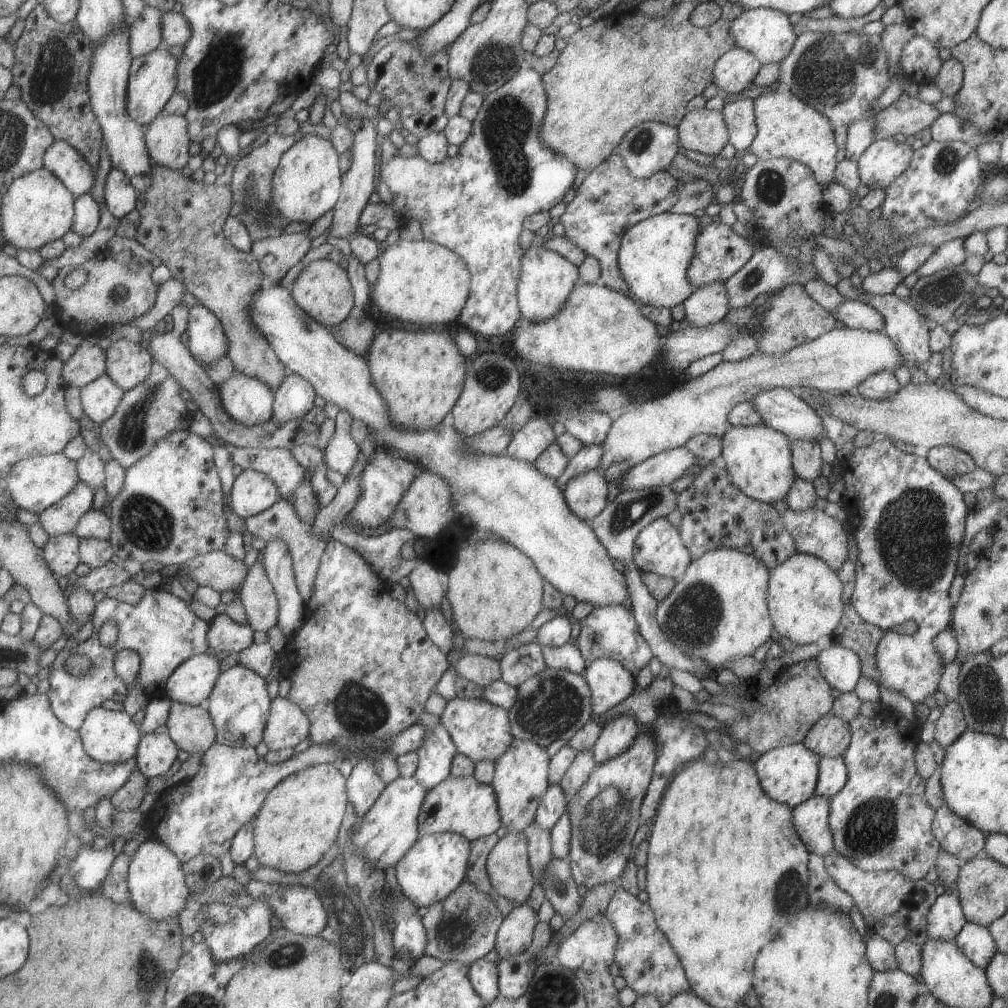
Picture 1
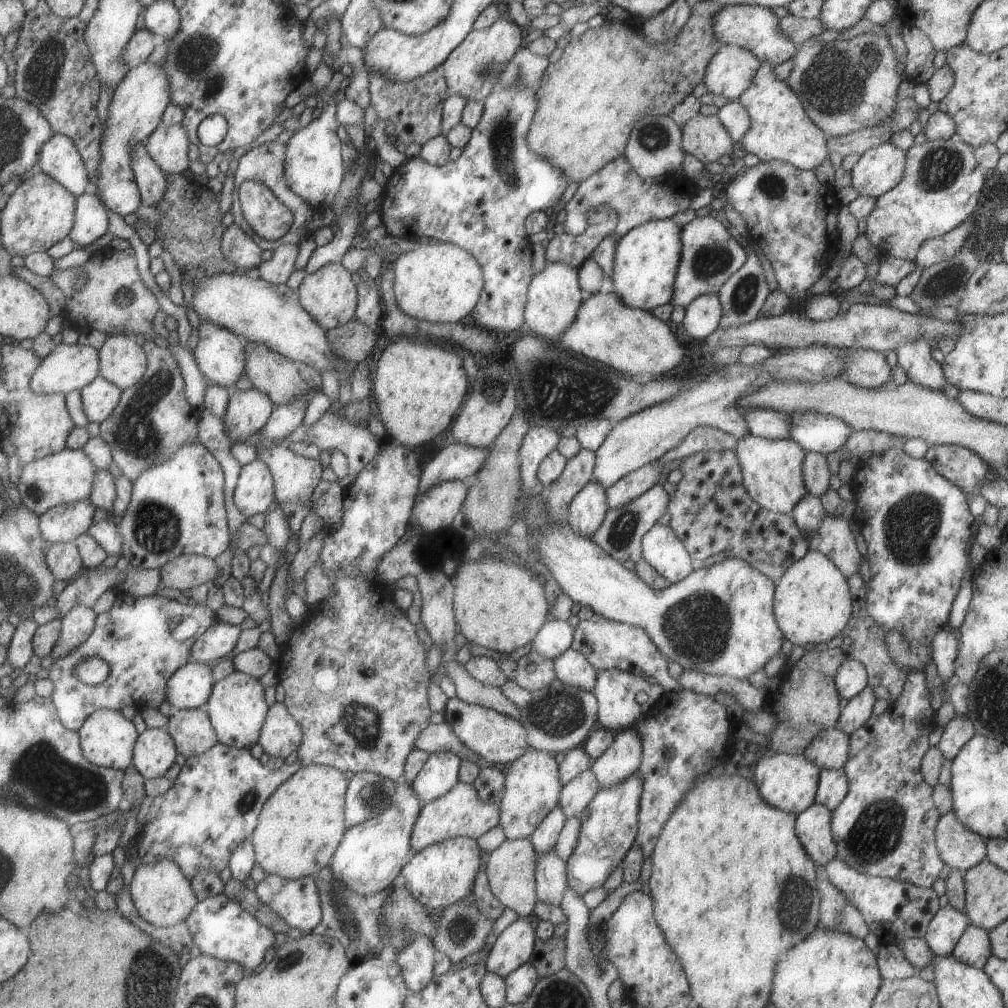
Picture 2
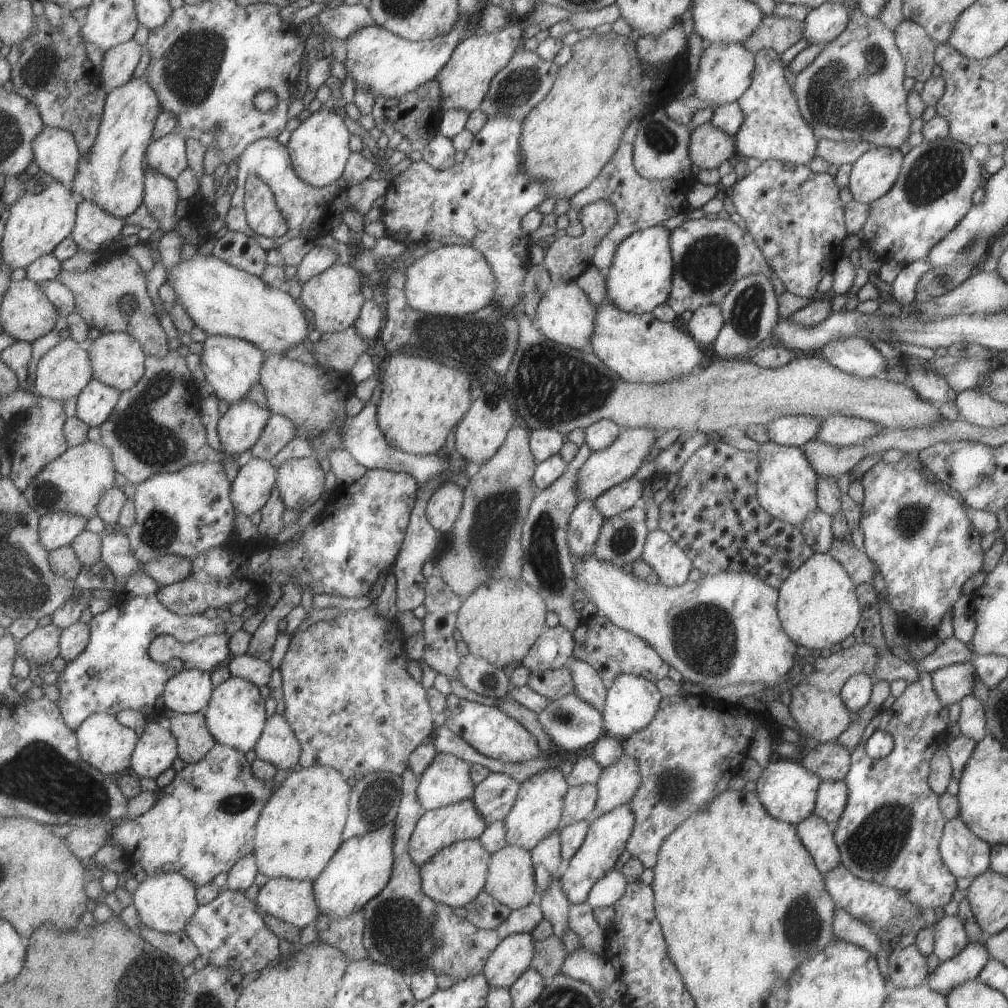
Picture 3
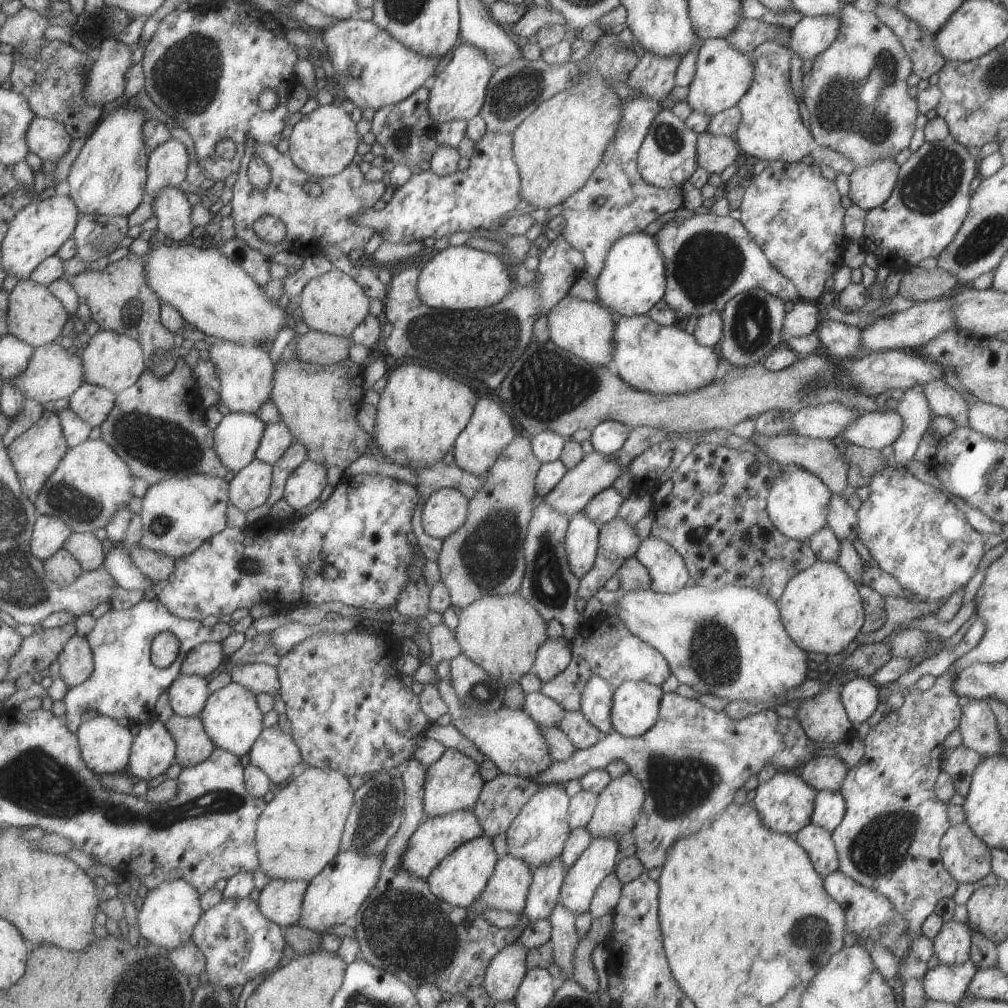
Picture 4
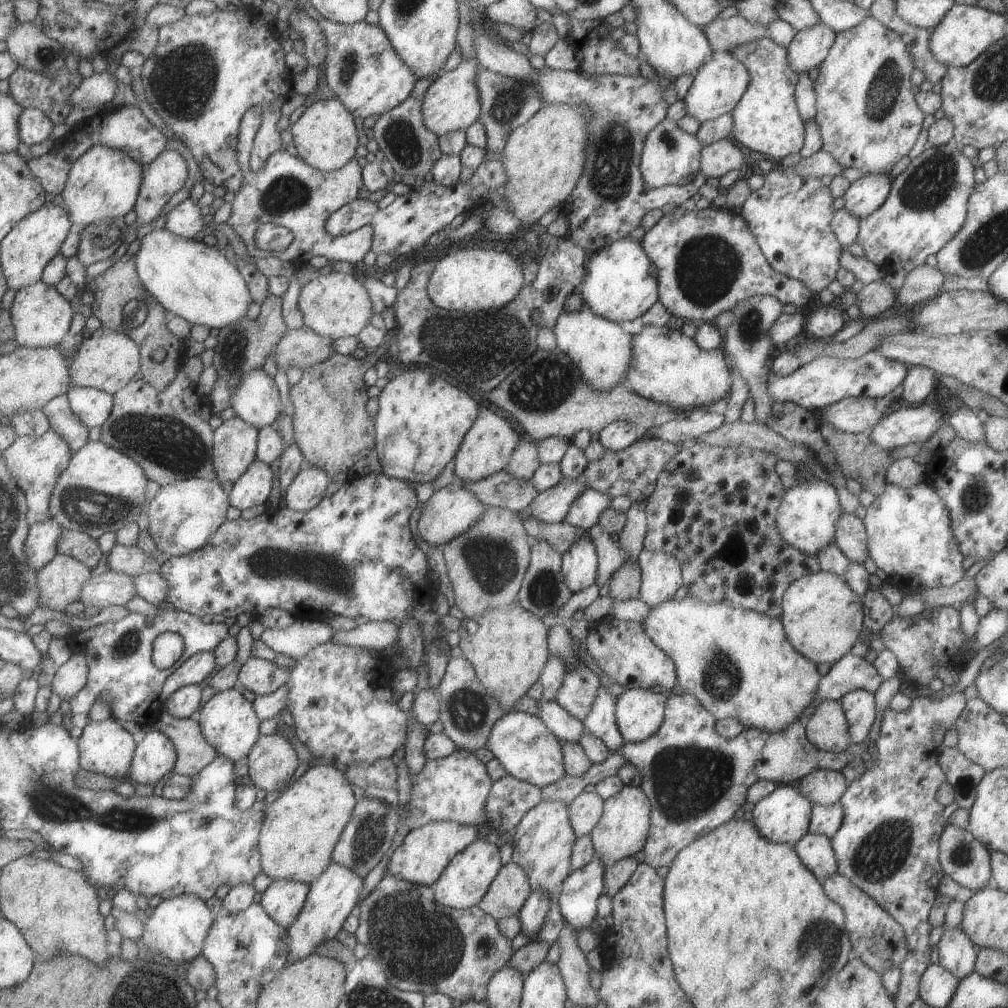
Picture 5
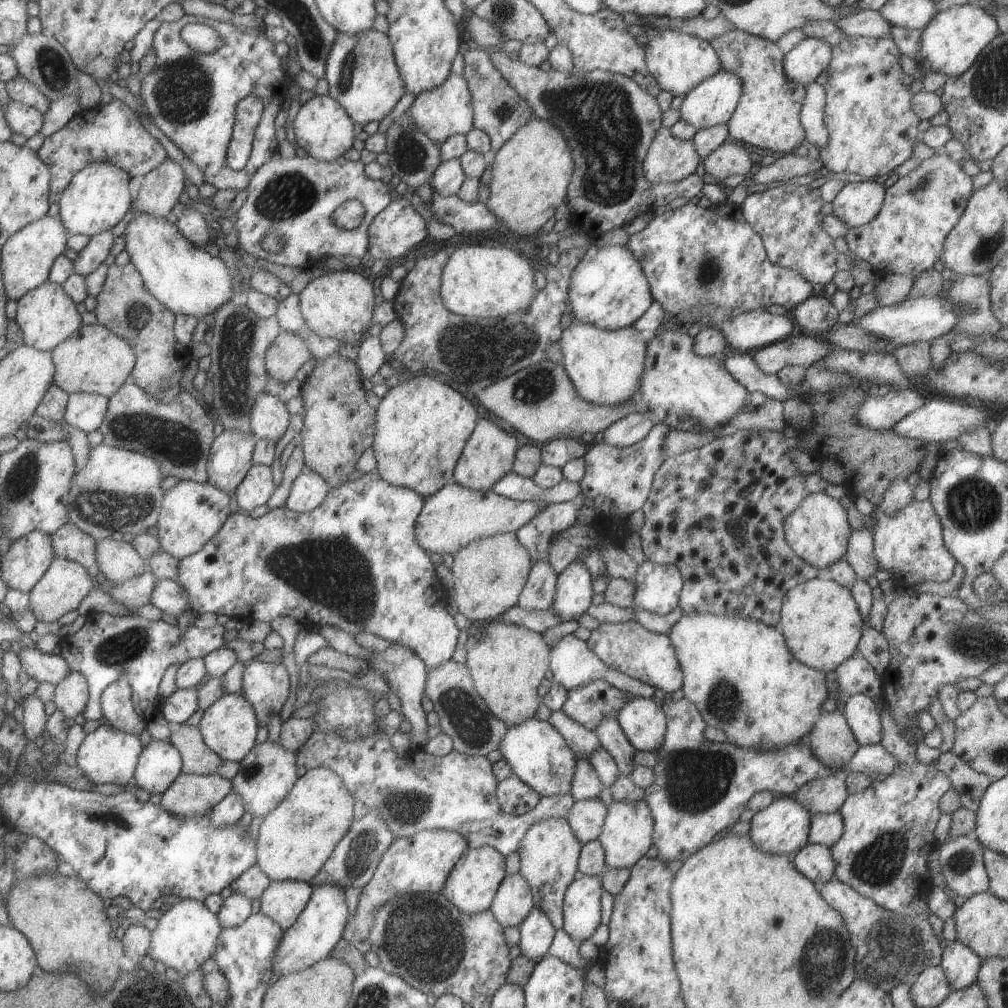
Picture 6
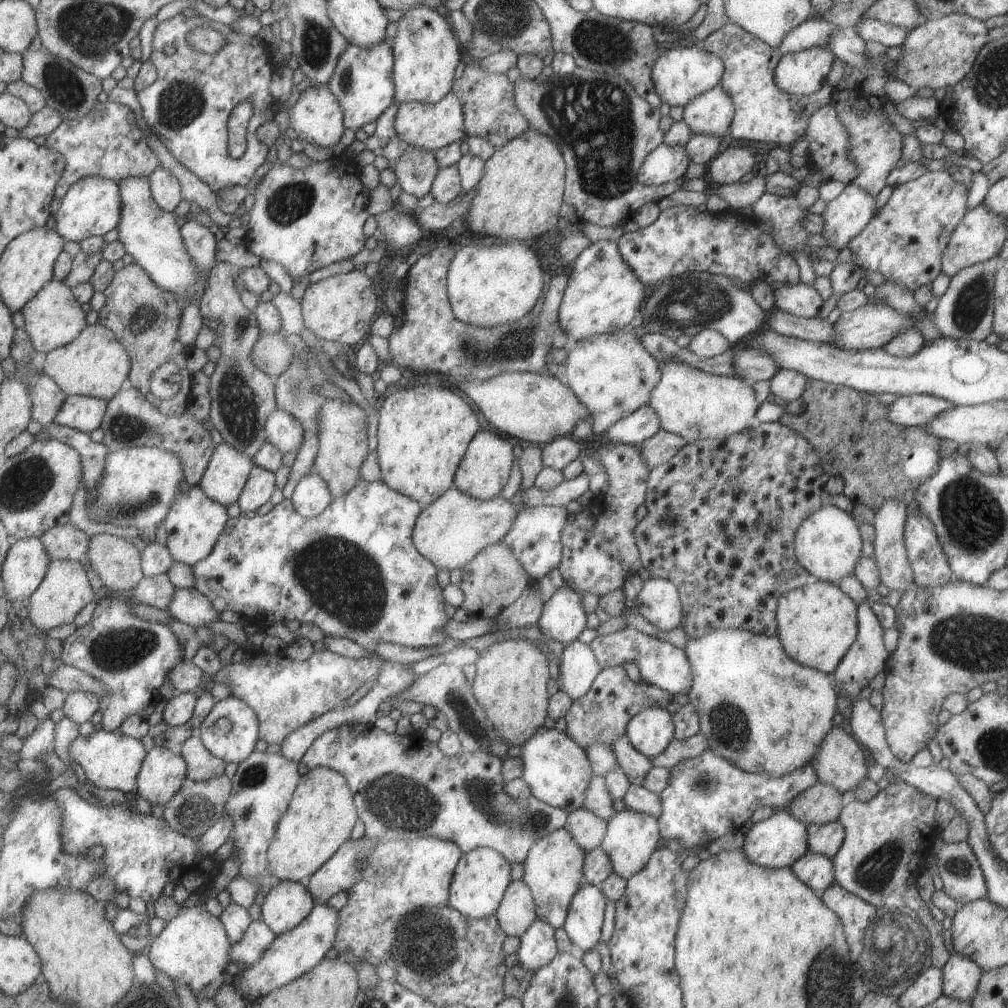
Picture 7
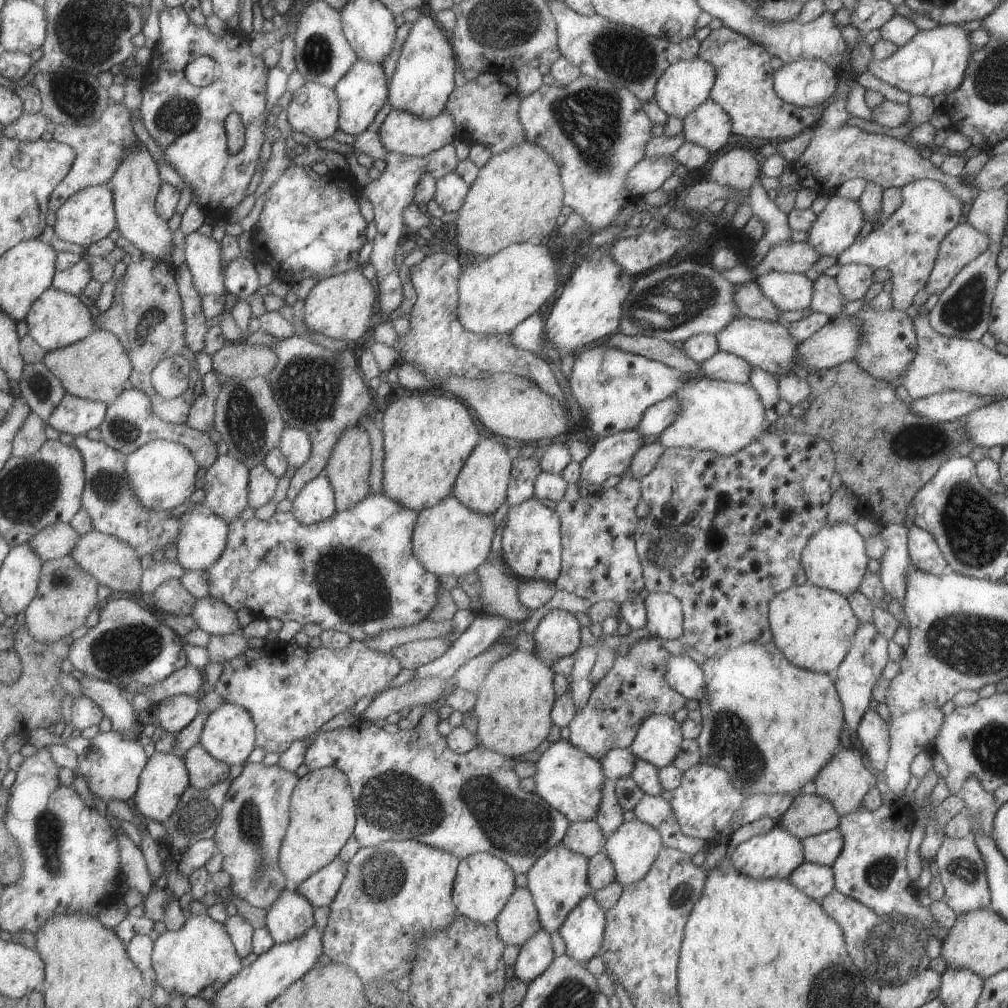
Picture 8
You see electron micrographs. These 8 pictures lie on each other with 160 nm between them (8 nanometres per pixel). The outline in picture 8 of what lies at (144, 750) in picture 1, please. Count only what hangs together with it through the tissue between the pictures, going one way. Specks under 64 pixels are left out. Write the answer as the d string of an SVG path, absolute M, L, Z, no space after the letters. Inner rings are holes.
M155 752L140 776L140 789L135 796L137 815L142 820L155 820L159 823L170 821L189 785L190 772L183 757L173 752Z

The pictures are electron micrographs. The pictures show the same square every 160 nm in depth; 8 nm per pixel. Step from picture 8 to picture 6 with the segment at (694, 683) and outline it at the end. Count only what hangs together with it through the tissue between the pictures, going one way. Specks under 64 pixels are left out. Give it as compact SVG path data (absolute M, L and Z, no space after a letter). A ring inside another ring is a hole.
M635 621L601 623L598 628L591 630L586 644L592 654L595 654L609 669L622 672L665 693L682 688L682 672L667 635L645 630Z

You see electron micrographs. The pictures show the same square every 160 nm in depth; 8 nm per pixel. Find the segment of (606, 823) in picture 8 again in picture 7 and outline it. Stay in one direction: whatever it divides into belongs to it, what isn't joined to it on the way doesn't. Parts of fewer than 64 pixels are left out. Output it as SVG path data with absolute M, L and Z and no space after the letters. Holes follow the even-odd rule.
M593 774L587 783L582 807L607 822L615 812L613 801L614 798L608 791L604 778Z

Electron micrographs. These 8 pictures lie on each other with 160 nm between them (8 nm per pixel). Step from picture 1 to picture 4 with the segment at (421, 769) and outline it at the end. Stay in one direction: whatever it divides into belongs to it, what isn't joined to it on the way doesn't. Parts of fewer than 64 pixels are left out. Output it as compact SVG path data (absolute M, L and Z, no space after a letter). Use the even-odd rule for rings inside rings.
M445 749L443 754L432 765L426 768L424 780L424 795L422 798L422 809L425 818L438 817L455 811L471 811L482 789L484 780L479 774L478 764L468 756L461 754L455 749Z

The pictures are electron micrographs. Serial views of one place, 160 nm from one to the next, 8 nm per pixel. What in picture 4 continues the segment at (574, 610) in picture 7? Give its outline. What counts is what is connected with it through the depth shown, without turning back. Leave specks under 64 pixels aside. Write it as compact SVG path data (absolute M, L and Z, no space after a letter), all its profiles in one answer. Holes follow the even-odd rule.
M583 511L568 518L564 549L569 570L578 580L594 565L598 549L598 528Z

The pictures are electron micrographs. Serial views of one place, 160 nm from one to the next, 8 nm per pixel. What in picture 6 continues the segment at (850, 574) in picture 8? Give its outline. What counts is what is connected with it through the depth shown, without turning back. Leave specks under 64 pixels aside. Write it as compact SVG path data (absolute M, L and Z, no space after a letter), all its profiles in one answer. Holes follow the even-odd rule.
M825 492L809 493L802 499L801 504L784 518L782 525L786 543L803 562L820 569L845 560L847 539L852 528L849 526L846 510L839 501L827 496Z

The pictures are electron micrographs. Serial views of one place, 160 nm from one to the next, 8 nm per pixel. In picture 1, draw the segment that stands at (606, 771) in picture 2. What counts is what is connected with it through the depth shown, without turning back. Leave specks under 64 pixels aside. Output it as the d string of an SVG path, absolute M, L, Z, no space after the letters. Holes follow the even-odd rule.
M621 715L609 720L592 747L595 764L623 754L641 732L642 727L633 717Z

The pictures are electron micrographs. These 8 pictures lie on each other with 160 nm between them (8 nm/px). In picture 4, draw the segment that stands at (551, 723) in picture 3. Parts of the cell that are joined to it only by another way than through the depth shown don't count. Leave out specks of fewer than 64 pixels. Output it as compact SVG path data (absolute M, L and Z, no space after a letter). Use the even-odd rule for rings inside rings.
M564 710L563 718L557 728L565 732L567 738L574 744L576 749L586 749L593 746L604 735L584 719L580 710Z

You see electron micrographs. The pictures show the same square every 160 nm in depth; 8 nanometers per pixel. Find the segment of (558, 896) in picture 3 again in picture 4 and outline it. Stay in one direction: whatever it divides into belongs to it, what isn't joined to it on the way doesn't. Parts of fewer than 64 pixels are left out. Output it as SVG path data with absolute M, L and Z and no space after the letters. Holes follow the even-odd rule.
M559 902L547 918L552 928L549 941L553 951L553 962L560 970L560 981L572 979L574 971L574 950L579 940L574 925L575 917Z

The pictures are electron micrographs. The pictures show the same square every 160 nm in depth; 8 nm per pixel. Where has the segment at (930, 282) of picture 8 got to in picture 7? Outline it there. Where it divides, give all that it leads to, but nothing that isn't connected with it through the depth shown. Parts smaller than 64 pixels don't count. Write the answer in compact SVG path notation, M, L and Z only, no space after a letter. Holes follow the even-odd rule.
M982 202L979 203L968 210L953 229L940 258L941 273L950 277L962 268L998 256L1006 238L1005 217L995 215Z

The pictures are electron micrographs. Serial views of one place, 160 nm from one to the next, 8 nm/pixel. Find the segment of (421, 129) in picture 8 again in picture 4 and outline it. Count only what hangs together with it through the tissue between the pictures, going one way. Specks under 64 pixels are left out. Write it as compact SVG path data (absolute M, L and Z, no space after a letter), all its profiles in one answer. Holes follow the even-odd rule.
M462 42L455 50L453 56L444 70L435 76L433 86L428 90L427 110L435 124L463 119L468 121L480 111L485 100L485 90L489 79L497 71L492 63L485 58L481 50L469 43Z

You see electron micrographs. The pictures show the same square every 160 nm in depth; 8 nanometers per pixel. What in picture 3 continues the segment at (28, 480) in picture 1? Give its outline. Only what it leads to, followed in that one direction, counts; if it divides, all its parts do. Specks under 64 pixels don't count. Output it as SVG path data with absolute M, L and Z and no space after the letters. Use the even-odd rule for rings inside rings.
M87 441L70 447L63 456L50 462L24 492L30 505L41 515L52 512L68 512L88 520L98 516L103 495L115 486L116 462L112 450L103 442Z

